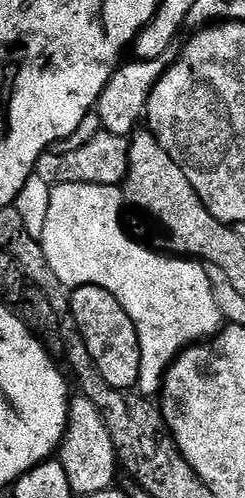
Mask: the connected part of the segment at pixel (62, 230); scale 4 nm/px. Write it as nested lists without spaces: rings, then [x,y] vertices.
[[[62,184],[51,189],[49,194],[49,214],[45,214],[45,226],[41,237],[41,247],[43,256],[49,262],[49,270],[53,270],[53,274],[57,274],[60,285],[68,290],[74,290],[92,284],[93,286],[101,286],[101,290],[109,290],[109,294],[113,294],[113,298],[117,298],[117,302],[121,302],[121,306],[125,310],[125,314],[129,314],[129,318],[133,322],[133,326],[137,330],[137,338],[141,342],[141,374],[139,375],[139,383],[137,392],[140,396],[148,398],[154,397],[162,389],[163,377],[167,374],[167,369],[171,367],[171,363],[176,360],[181,352],[190,348],[193,344],[210,341],[212,336],[219,335],[224,327],[225,321],[221,310],[217,306],[217,298],[213,298],[213,290],[209,282],[209,274],[206,267],[202,263],[196,262],[191,258],[176,258],[171,254],[160,254],[158,251],[152,250],[150,247],[138,244],[135,240],[127,237],[127,232],[123,229],[123,220],[119,215],[125,212],[122,191],[116,186],[101,186],[100,184]]]

